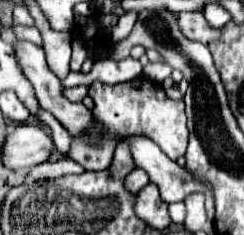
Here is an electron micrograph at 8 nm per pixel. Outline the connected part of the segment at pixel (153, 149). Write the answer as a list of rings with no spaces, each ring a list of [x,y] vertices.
[[[126,135],[126,137],[120,137],[118,143],[120,143],[120,141],[128,141],[128,147],[132,149],[132,159],[136,161],[136,167],[140,167],[140,169],[144,169],[144,171],[148,173],[150,183],[158,185],[160,197],[162,197],[166,203],[184,201],[184,197],[186,197],[188,193],[200,191],[200,193],[206,195],[206,213],[208,213],[208,219],[214,219],[214,197],[212,197],[212,189],[210,189],[208,185],[198,183],[184,167],[180,167],[178,163],[174,163],[172,159],[168,159],[166,153],[164,153],[154,141],[150,141],[148,137],[144,137],[144,135]]]

